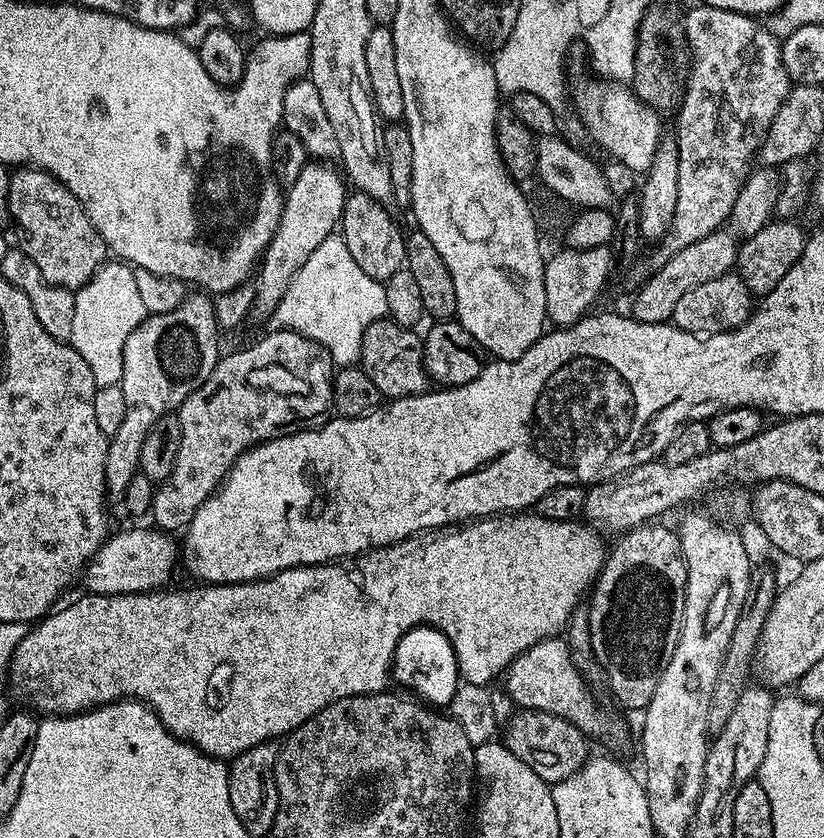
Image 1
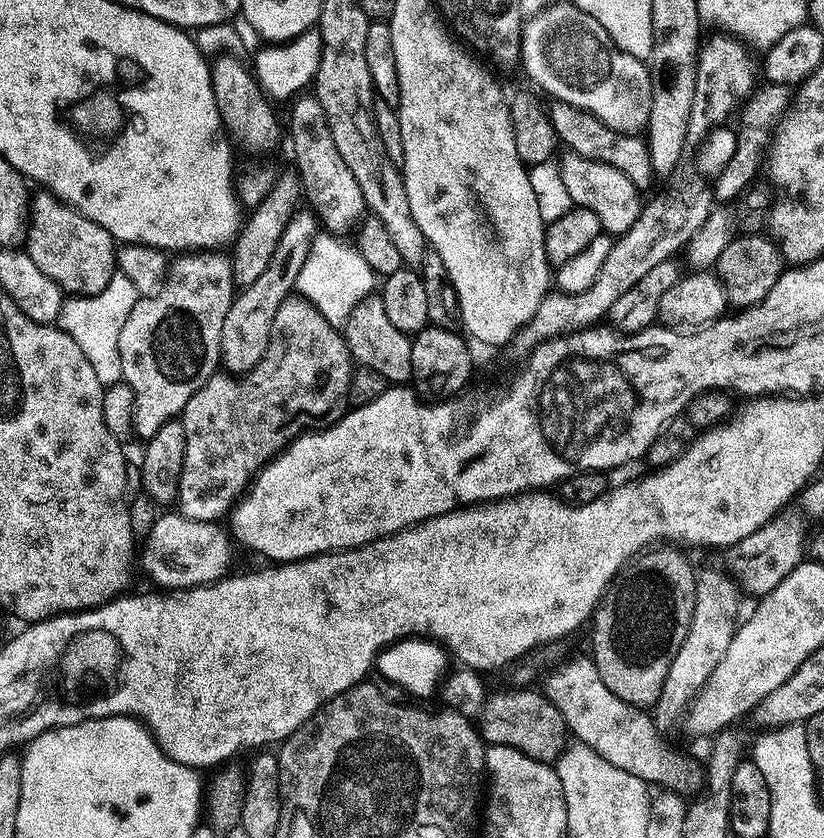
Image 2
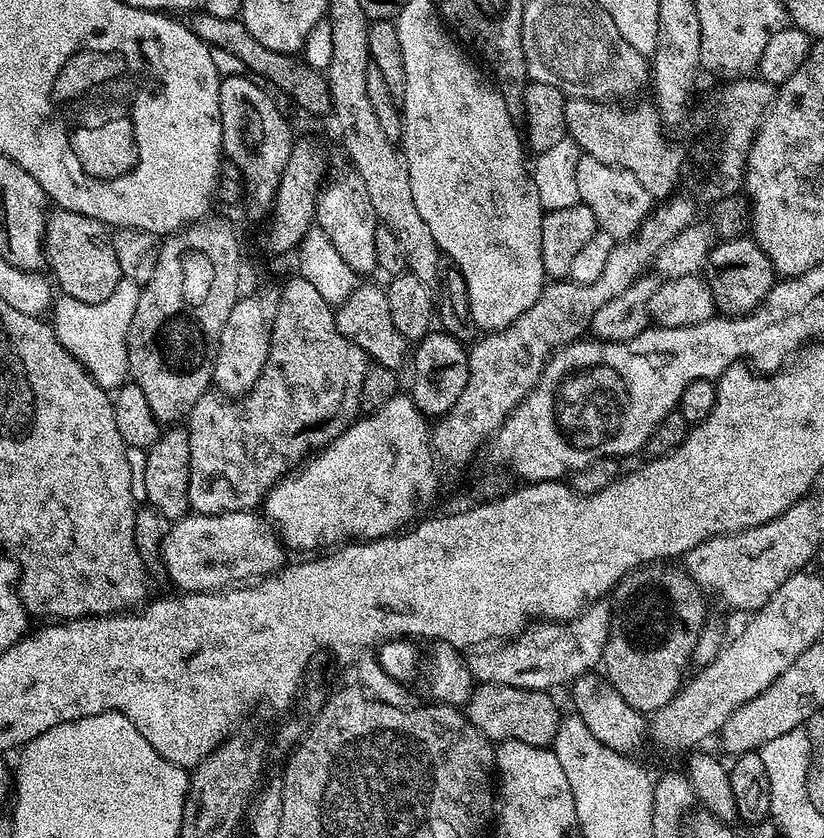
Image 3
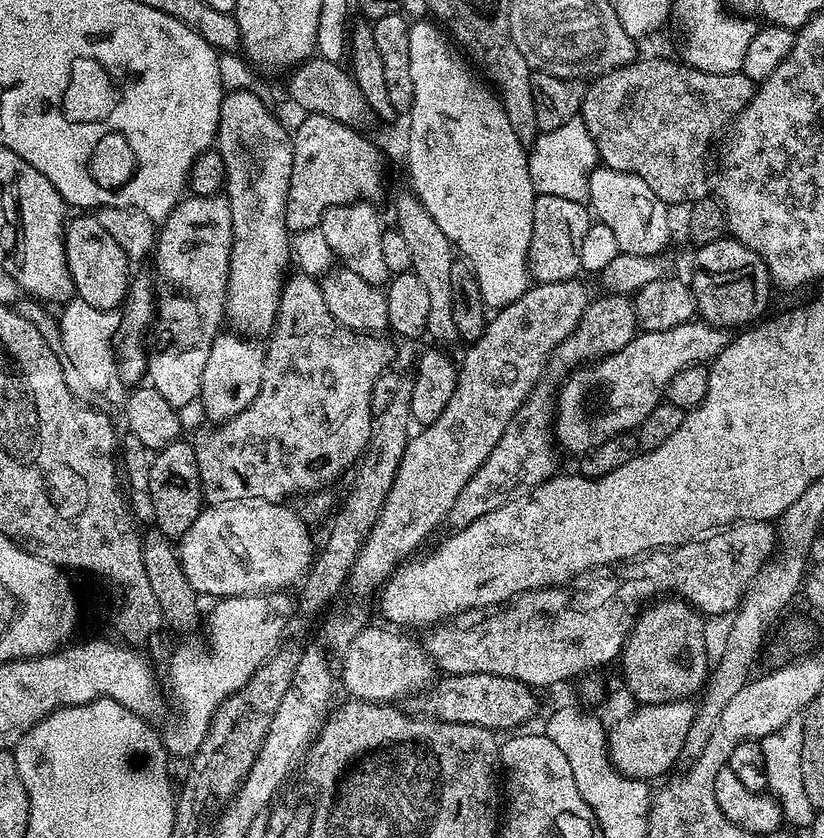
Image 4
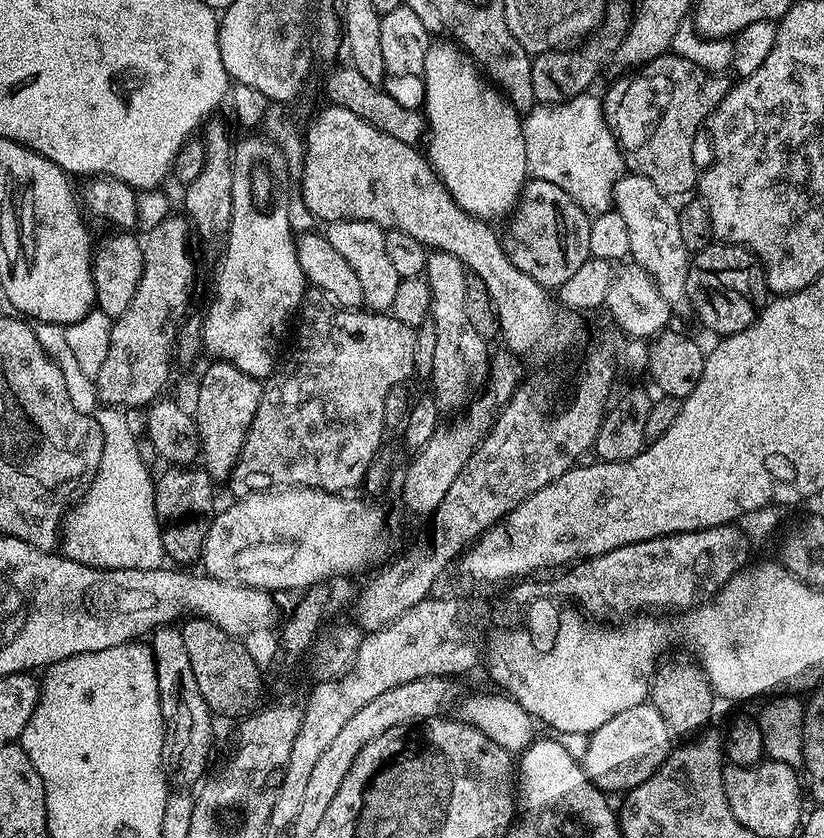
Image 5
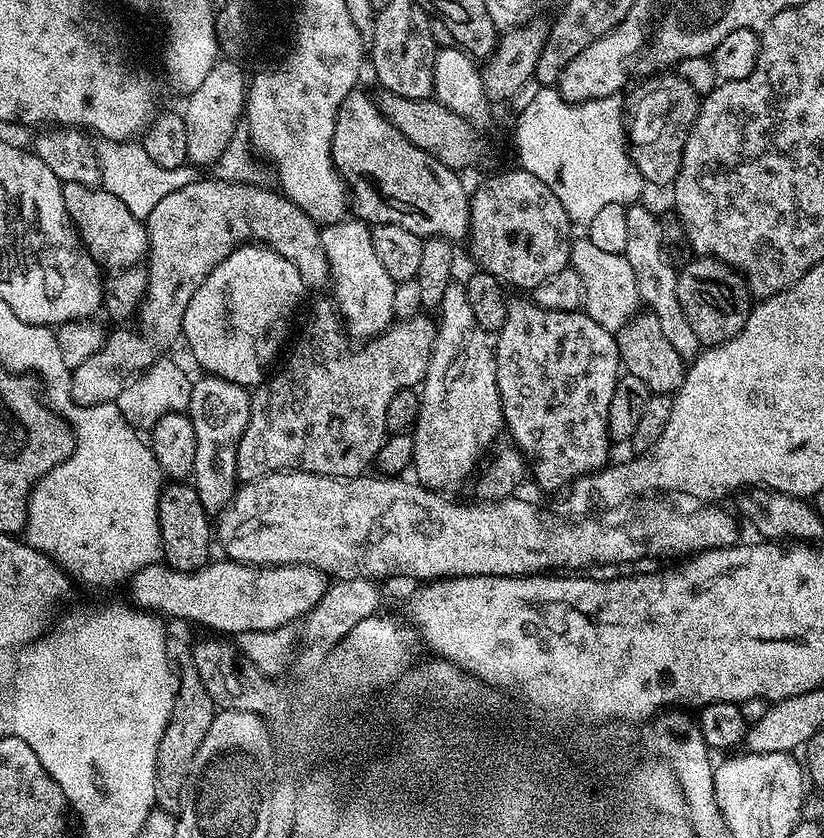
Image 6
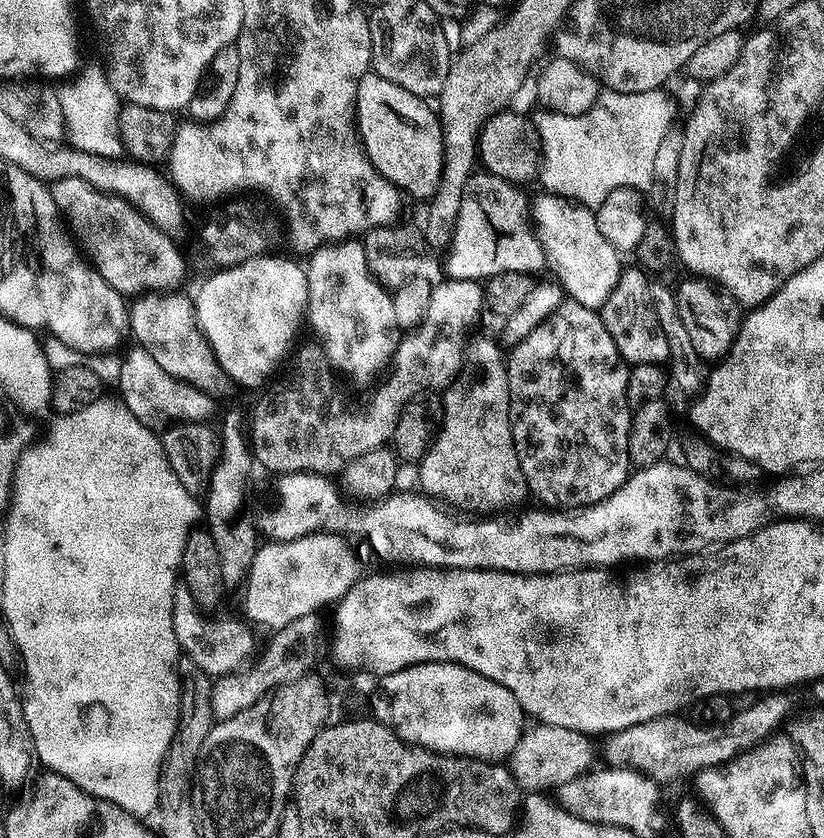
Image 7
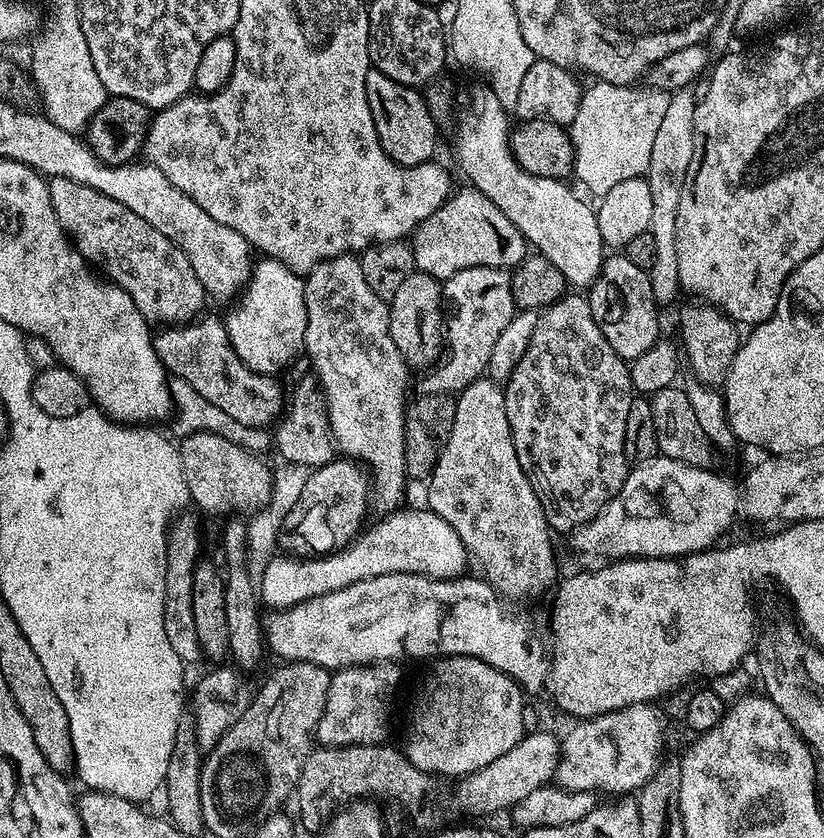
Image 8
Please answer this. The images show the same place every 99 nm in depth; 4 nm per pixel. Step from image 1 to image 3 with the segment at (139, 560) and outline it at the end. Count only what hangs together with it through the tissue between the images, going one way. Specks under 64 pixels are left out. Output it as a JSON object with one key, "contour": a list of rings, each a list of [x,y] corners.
{"contour":[[[252,510],[224,512],[220,516],[189,514],[175,521],[163,538],[163,571],[184,594],[223,590],[279,572],[285,563],[285,545],[271,523],[256,514]]]}

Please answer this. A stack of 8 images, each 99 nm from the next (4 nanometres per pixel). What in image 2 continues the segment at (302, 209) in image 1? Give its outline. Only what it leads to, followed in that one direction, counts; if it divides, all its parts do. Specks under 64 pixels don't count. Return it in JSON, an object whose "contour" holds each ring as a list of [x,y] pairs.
{"contour":[[[297,210],[282,230],[282,236],[278,238],[278,246],[274,246],[274,258],[270,258],[270,266],[262,270],[262,275],[255,280],[254,286],[239,291],[232,299],[230,310],[226,310],[226,322],[222,322],[222,342],[220,351],[222,353],[222,364],[227,371],[233,374],[243,374],[249,372],[266,354],[266,346],[270,342],[270,326],[274,322],[274,314],[278,314],[278,306],[293,295],[298,273],[302,271],[302,266],[306,266],[306,254],[310,254],[310,246],[314,242],[318,231],[318,219],[312,210]]]}

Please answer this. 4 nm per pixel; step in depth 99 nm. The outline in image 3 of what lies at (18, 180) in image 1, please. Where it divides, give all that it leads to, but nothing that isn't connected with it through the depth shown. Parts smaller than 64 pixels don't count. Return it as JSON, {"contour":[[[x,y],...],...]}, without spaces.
{"contour":[[[77,212],[53,213],[44,226],[44,258],[55,287],[65,296],[78,298],[78,302],[102,302],[110,298],[122,277],[109,229],[99,220]]]}

